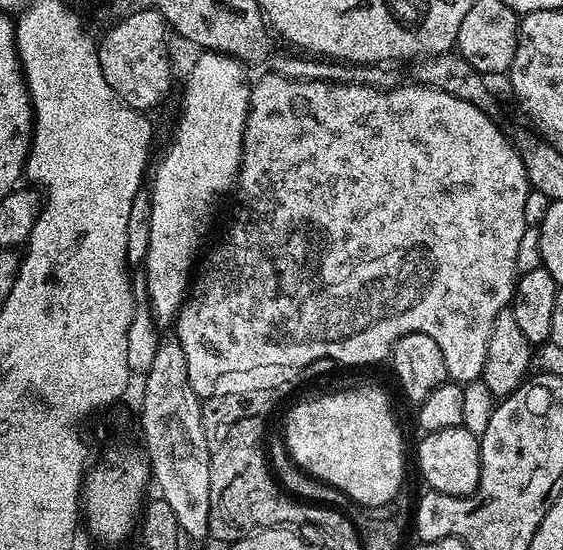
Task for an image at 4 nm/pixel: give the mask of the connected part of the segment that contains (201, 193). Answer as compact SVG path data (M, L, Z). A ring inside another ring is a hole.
M203 50L199 55L202 56L195 61L186 83L186 101L182 105L182 120L178 123L178 132L175 133L166 156L159 161L158 168L155 171L153 168L152 178L148 183L151 237L144 262L144 274L151 313L159 324L173 324L181 311L192 282L196 260L203 250L202 242L205 241L206 234L214 223L214 214L218 211L218 195L226 195L230 190L235 190L238 172L242 170L242 138L250 112L252 79L246 76L247 68L241 59L234 59L221 51Z

